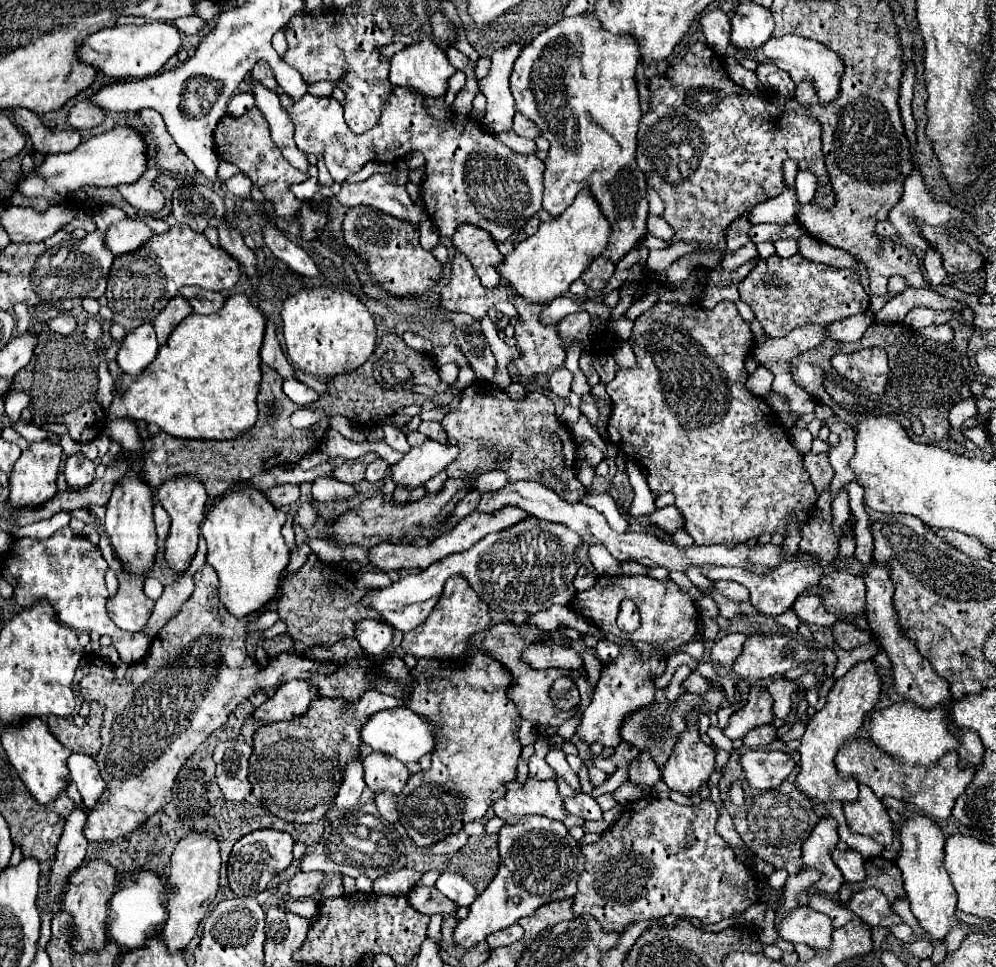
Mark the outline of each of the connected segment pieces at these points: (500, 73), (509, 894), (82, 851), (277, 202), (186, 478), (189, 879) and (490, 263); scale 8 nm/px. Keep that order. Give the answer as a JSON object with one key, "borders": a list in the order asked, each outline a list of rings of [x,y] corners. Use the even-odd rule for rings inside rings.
{"borders":[[[[520,43],[510,45],[508,49],[500,49],[492,55],[492,69],[480,81],[480,91],[486,95],[486,117],[482,125],[492,133],[500,135],[512,127],[512,117],[516,113],[514,99],[508,87],[508,77],[514,61],[518,59],[522,47]]],[[[526,815],[516,825],[504,825],[498,833],[500,869],[494,881],[484,893],[470,905],[470,913],[454,929],[454,947],[462,951],[474,949],[486,941],[490,933],[506,929],[518,923],[522,917],[530,917],[538,907],[576,895],[576,885],[584,873],[582,845],[568,833],[562,821],[554,821],[542,815]]],[[[76,803],[74,809],[70,811],[66,823],[64,823],[62,839],[56,847],[56,859],[54,859],[52,869],[50,869],[48,887],[46,887],[46,891],[40,891],[40,897],[38,897],[40,909],[46,903],[52,903],[52,913],[60,911],[58,899],[60,899],[60,893],[64,889],[64,883],[66,883],[68,875],[74,869],[78,869],[86,857],[86,847],[88,847],[88,841],[84,839],[86,817],[88,817],[86,807],[82,803]]],[[[252,107],[250,111],[246,111],[240,117],[224,115],[214,129],[214,141],[216,141],[216,147],[218,147],[220,159],[238,165],[240,171],[244,175],[248,175],[252,179],[252,183],[262,191],[262,195],[272,203],[276,219],[284,221],[284,223],[294,223],[296,213],[302,209],[304,201],[296,199],[294,193],[290,191],[290,187],[294,183],[306,181],[308,175],[296,171],[282,157],[280,149],[272,143],[272,137],[270,137],[270,131],[268,131],[268,121],[264,119],[264,115],[260,115],[260,109]]],[[[180,475],[180,479],[170,479],[168,483],[162,483],[156,497],[172,519],[170,535],[164,545],[166,561],[174,571],[186,571],[190,565],[190,559],[196,551],[196,545],[198,545],[198,529],[204,519],[204,507],[208,503],[204,485],[200,483],[200,479],[192,479],[192,475]]],[[[190,833],[174,849],[170,861],[170,895],[168,895],[168,921],[162,927],[164,945],[168,951],[184,951],[194,939],[200,921],[208,913],[210,903],[218,893],[218,871],[220,871],[220,851],[214,835]]],[[[460,225],[452,235],[452,243],[460,249],[474,265],[484,287],[494,289],[500,283],[498,265],[504,261],[504,255],[498,251],[492,235],[476,225]]]]}

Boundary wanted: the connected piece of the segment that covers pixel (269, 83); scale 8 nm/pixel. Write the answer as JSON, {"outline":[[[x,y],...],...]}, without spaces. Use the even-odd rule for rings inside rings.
{"outline":[[[258,61],[258,63],[254,65],[250,77],[252,77],[252,81],[258,81],[258,83],[262,83],[264,87],[268,87],[268,89],[272,89],[272,91],[278,89],[276,77],[274,77],[274,73],[272,73],[272,69],[270,69],[270,65],[268,65],[266,61]]]}

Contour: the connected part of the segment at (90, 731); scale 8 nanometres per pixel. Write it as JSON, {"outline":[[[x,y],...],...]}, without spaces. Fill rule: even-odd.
{"outline":[[[90,713],[88,723],[84,727],[76,727],[70,717],[56,719],[50,715],[46,719],[50,733],[70,751],[86,753],[86,755],[96,755],[100,751],[100,723],[102,723],[102,713]]]}

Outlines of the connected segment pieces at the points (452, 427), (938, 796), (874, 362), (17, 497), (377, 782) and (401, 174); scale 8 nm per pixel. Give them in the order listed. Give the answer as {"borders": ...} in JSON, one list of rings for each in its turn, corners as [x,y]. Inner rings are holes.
{"borders":[[[[478,379],[462,391],[460,405],[442,419],[442,425],[448,433],[448,441],[460,445],[458,459],[446,469],[448,477],[468,477],[470,473],[504,469],[508,473],[508,483],[520,479],[540,481],[538,473],[542,469],[550,469],[568,485],[570,491],[562,495],[566,501],[576,503],[588,493],[588,489],[576,479],[576,441],[568,433],[566,425],[562,425],[556,417],[552,399],[540,391],[532,391],[526,399],[516,401],[494,383],[484,383]],[[506,453],[510,453],[506,463],[496,465],[494,461]]],[[[858,737],[858,739],[850,741],[844,749],[838,751],[836,769],[838,769],[840,777],[844,777],[844,779],[854,777],[854,779],[858,779],[858,783],[868,785],[878,799],[894,797],[894,799],[906,801],[906,803],[914,805],[914,809],[918,809],[922,815],[926,815],[934,821],[942,821],[952,815],[950,811],[954,807],[956,797],[964,793],[964,789],[968,787],[968,783],[974,777],[972,769],[960,767],[956,753],[944,755],[932,767],[912,767],[912,765],[902,765],[896,759],[888,757],[886,753],[878,751],[866,737]]],[[[880,347],[860,349],[850,355],[834,355],[830,363],[840,375],[858,383],[860,387],[872,393],[884,391],[890,369],[888,369],[888,355],[886,351],[880,351]]],[[[44,439],[44,443],[30,443],[28,449],[22,451],[20,459],[14,463],[14,473],[10,477],[10,503],[12,507],[24,507],[24,505],[40,505],[56,495],[56,477],[58,467],[62,459],[60,445],[52,443],[50,439]]],[[[370,753],[362,759],[364,763],[364,781],[366,787],[378,795],[380,791],[390,791],[398,795],[410,777],[410,771],[404,763],[382,753]]],[[[394,167],[390,173],[376,173],[372,177],[368,177],[366,181],[362,183],[342,183],[342,191],[336,195],[336,199],[342,203],[342,205],[348,205],[348,207],[356,207],[356,205],[368,205],[368,207],[374,207],[374,209],[380,209],[392,217],[398,217],[398,219],[408,219],[412,225],[420,223],[422,215],[424,215],[424,209],[422,205],[414,203],[406,191],[406,185],[408,185],[408,171],[406,169],[398,169]]]]}

